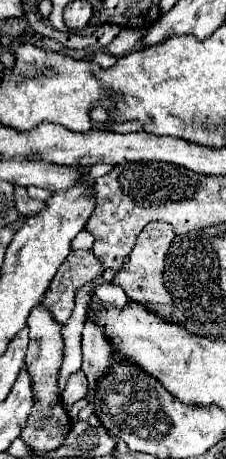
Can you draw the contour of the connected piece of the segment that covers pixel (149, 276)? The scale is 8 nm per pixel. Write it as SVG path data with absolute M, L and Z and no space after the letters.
M154 221L154 223L148 223L140 235L136 237L136 245L130 253L130 261L120 269L116 271L112 283L122 287L124 293L132 299L132 301L138 301L138 303L172 303L172 295L170 291L166 289L164 285L164 279L162 279L162 273L164 273L164 259L166 259L166 251L170 247L174 239L174 231L168 223L164 221Z

